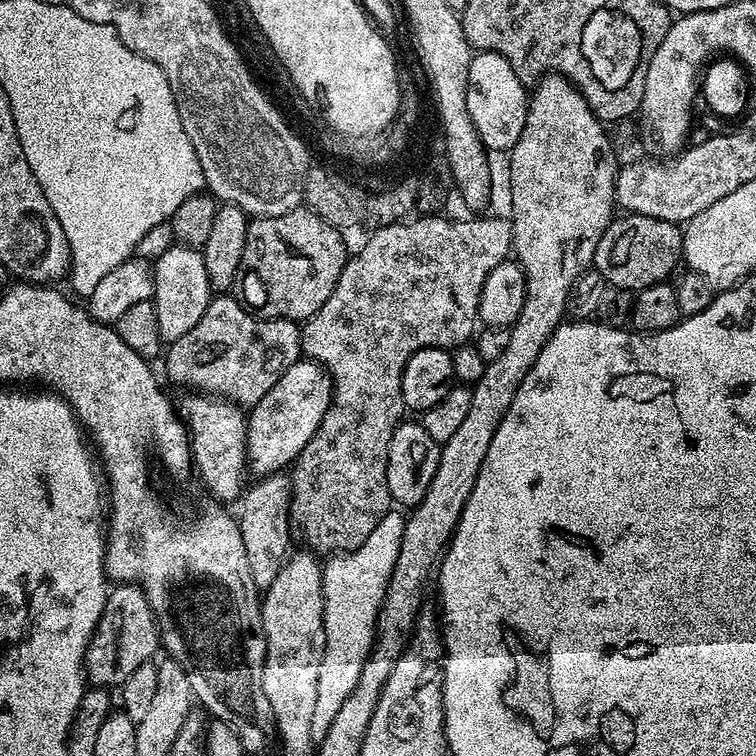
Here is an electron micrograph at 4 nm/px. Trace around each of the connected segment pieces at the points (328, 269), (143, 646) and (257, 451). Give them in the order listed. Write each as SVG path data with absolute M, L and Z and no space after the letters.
M311 210L287 212L281 216L262 216L253 219L248 225L242 263L242 282L244 278L245 305L257 317L270 320L309 320L334 294L334 286L348 261L349 249L344 249L341 229L327 224L321 216Z
M117 583L109 591L108 601L102 610L102 618L90 638L88 649L84 655L84 670L87 683L92 686L123 685L124 680L130 678L130 674L134 674L134 670L138 670L138 666L149 663L153 659L152 655L156 651L159 653L161 648L160 628L156 624L156 616L152 613L152 607L144 591L141 590L139 584Z
M301 358L287 368L271 390L251 405L247 413L248 454L246 468L253 477L263 478L287 469L314 438L314 430L332 405L332 378L322 365Z

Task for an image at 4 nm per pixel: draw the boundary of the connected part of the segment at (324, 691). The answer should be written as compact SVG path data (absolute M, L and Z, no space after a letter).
M389 510L382 522L374 526L362 546L347 554L329 555L323 561L326 650L318 674L318 702L314 702L314 722L310 722L313 741L319 742L326 738L334 716L350 698L354 686L358 686L362 666L368 661L376 639L376 619L390 576L398 562L404 522L403 515L399 516L396 510Z

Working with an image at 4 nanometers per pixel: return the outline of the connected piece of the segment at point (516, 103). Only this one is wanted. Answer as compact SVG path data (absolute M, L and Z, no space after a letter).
M477 51L470 62L470 78L468 79L468 89L466 90L466 110L470 110L470 118L482 138L485 149L489 153L507 153L518 142L522 130L526 126L526 114L528 113L529 89L514 74L514 66L502 54L497 52Z

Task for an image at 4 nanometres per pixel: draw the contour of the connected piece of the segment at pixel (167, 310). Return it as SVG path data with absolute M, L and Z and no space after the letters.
M173 243L166 254L154 262L152 271L152 299L154 310L158 310L158 330L166 342L182 338L198 326L206 306L211 302L214 289L207 277L206 262L201 249L189 248L187 244Z

